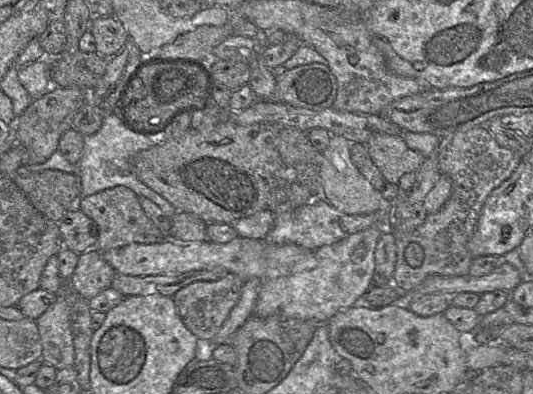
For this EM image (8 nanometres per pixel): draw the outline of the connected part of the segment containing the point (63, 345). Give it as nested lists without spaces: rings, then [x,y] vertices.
[[[60,293],[56,302],[35,320],[42,343],[41,362],[57,370],[74,366],[71,309]]]

